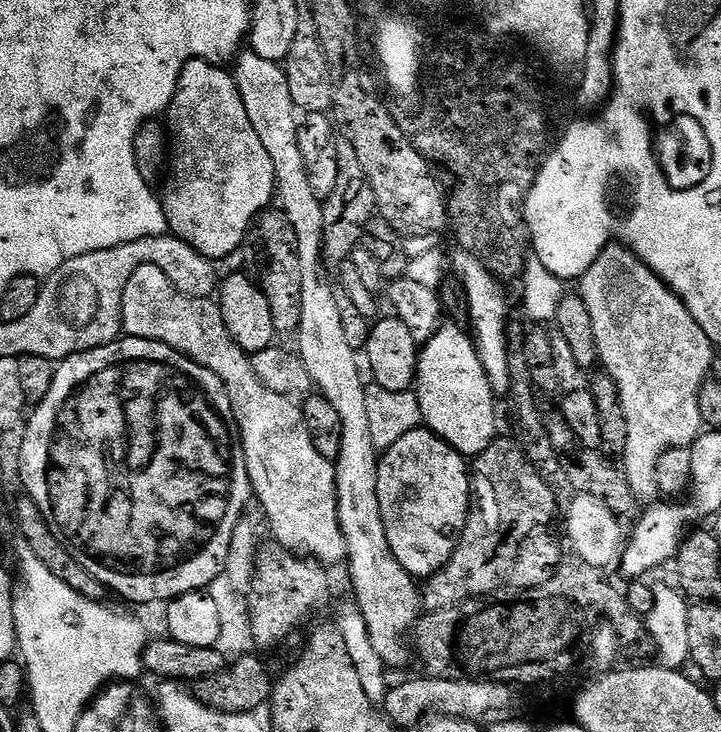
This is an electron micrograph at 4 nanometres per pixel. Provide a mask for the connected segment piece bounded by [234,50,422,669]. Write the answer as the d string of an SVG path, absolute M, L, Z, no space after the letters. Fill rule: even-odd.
M244 50L239 53L238 59L234 64L234 75L236 78L236 85L238 90L242 94L242 102L246 106L246 114L250 114L250 126L254 126L254 134L258 134L258 139L262 141L262 146L266 146L266 154L270 154L270 162L274 162L274 174L276 175L276 190L278 193L278 200L281 200L282 211L286 219L289 220L291 226L294 228L294 233L297 234L297 254L301 260L302 274L302 288L301 288L301 324L298 331L298 339L300 338L300 348L298 347L298 355L300 360L306 366L306 370L310 374L315 391L319 395L326 398L326 402L331 402L334 406L334 410L338 413L338 418L342 418L342 450L338 454L338 458L334 461L336 466L336 497L338 498L338 522L342 526L342 534L346 538L346 550L348 551L346 557L346 569L348 568L348 576L352 579L352 588L356 591L356 600L354 600L355 607L360 609L362 618L366 622L366 630L370 634L370 646L374 646L374 652L378 654L378 658L382 658L382 662L389 669L400 668L408 660L408 652L410 656L410 644L404 641L404 635L413 631L414 625L422 615L422 592L418 587L417 581L408 573L404 567L398 562L398 558L394 558L394 550L390 550L390 542L386 542L386 526L382 522L382 506L378 506L378 466L380 465L378 459L378 449L376 448L374 441L370 438L370 425L369 425L369 411L366 410L366 394L367 387L366 381L360 377L360 368L356 365L356 356L358 356L357 349L350 346L350 342L346 342L346 334L342 331L342 318L338 315L338 302L336 301L336 292L334 288L324 281L324 276L320 273L322 269L322 253L324 250L324 242L326 239L326 221L324 219L324 205L322 201L314 194L314 190L310 190L310 174L306 174L306 162L302 160L302 149L298 146L298 109L295 102L290 98L290 82L288 81L288 73L277 61L267 60L262 58L251 50Z

